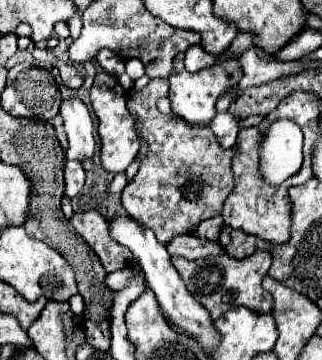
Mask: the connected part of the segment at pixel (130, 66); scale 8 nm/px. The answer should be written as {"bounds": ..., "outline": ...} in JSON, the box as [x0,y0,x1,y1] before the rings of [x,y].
{"bounds":[125,58,145,80],"outline":[[[137,58],[127,60],[125,66],[127,66],[127,74],[129,74],[129,78],[133,78],[133,80],[137,80],[137,78],[141,78],[141,76],[145,75],[143,64],[141,64],[141,60],[137,60]]]}

